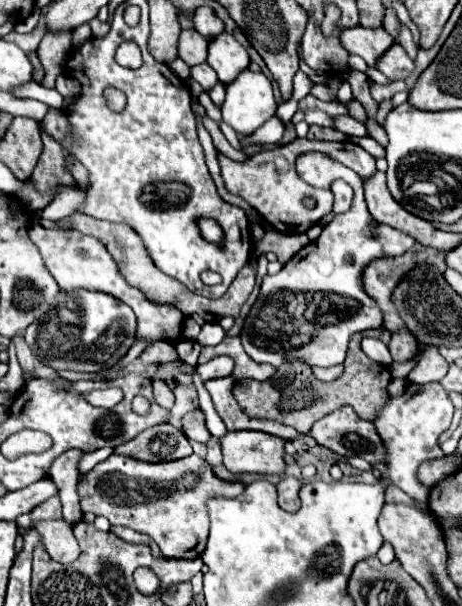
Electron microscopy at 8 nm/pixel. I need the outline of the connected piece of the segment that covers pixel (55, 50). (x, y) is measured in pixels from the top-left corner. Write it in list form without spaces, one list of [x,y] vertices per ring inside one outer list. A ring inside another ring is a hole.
[[[73,31],[67,33],[45,33],[45,37],[39,43],[37,55],[39,59],[45,63],[45,77],[41,81],[43,87],[53,87],[55,85],[55,77],[59,73],[63,73],[65,69],[65,61],[71,53],[71,35]]]

